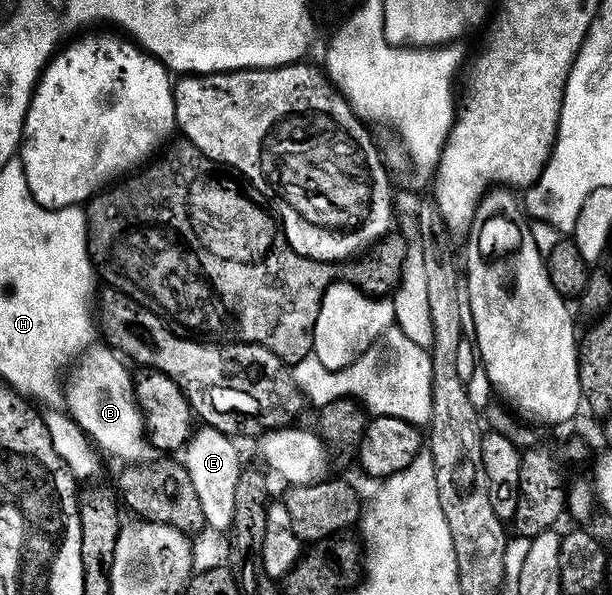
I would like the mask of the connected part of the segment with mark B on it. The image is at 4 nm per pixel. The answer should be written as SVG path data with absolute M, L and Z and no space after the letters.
M97 346L82 354L81 368L68 376L63 389L64 408L100 452L129 465L148 462L153 450L144 434L144 416L134 396L132 372L125 369L124 360L112 348Z

